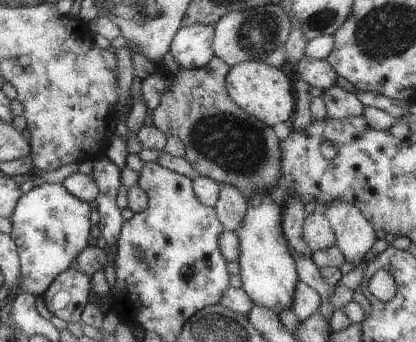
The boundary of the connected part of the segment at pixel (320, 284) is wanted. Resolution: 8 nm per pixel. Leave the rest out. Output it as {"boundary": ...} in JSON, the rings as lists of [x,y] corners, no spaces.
{"boundary":[[[289,242],[287,244],[289,244],[289,250],[293,254],[293,258],[295,258],[298,278],[319,292],[322,306],[319,306],[318,312],[329,322],[331,316],[333,316],[333,312],[336,310],[333,308],[333,304],[331,304],[331,294],[333,294],[335,287],[325,282],[325,278],[319,272],[320,269],[317,268],[315,262],[312,260],[312,256],[309,256],[309,258],[307,256],[301,256],[299,252],[293,250],[293,246]]]}

